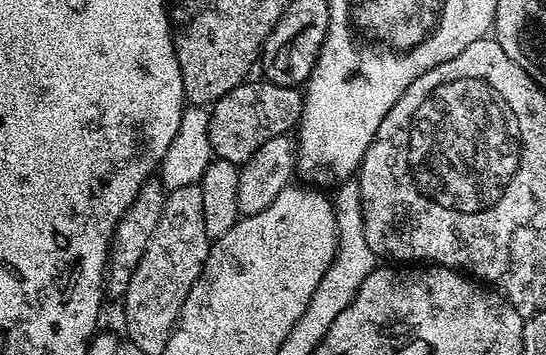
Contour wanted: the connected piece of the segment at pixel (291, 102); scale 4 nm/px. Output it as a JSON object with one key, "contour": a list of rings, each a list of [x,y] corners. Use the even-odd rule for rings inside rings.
{"contour":[[[247,79],[241,85],[232,87],[232,91],[208,109],[208,139],[213,156],[239,167],[252,160],[256,151],[268,143],[268,139],[287,136],[302,120],[304,93],[301,88],[277,85],[265,79],[254,80]]]}

